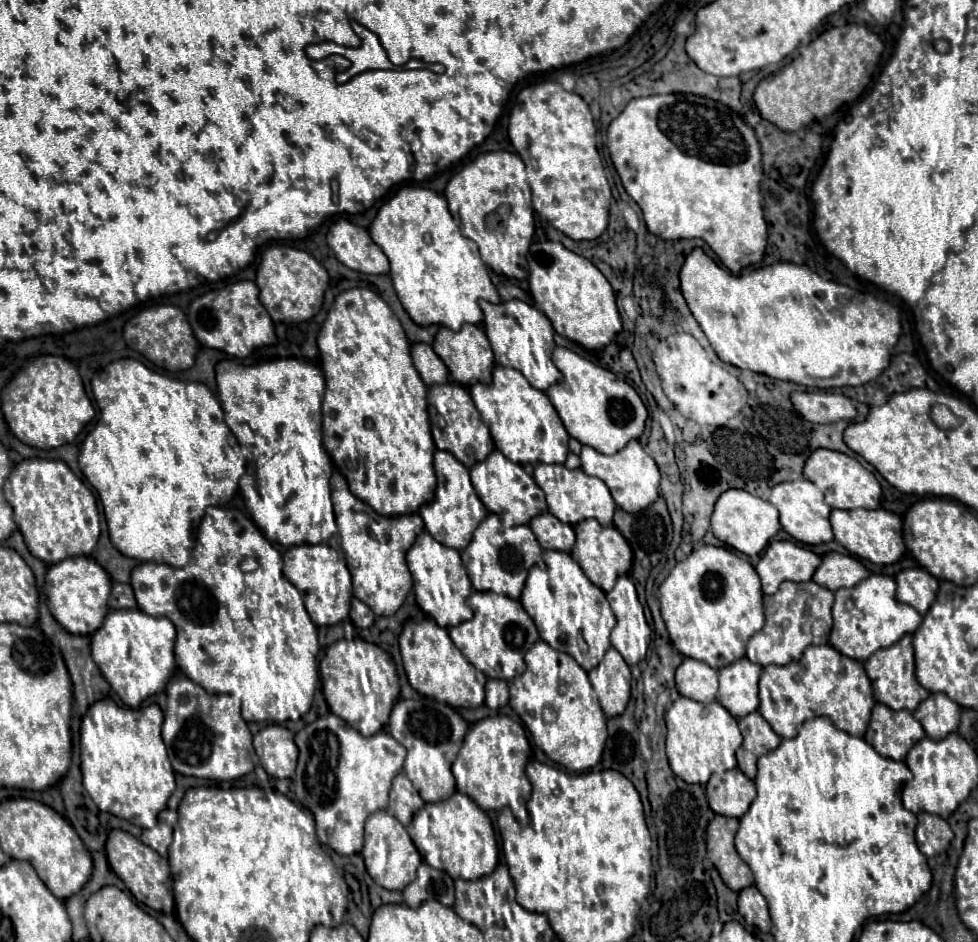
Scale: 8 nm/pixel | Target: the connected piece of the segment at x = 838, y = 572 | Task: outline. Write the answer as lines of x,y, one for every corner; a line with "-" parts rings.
828,553
822,557
822,563
814,573
812,581
830,591
838,591
840,587
854,587
868,575
870,573
856,557
842,553

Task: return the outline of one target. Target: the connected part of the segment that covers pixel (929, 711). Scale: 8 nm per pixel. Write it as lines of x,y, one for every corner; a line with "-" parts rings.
932,693
914,711
914,717
922,723
930,739
944,739
946,735
958,731
960,713
962,709
958,703
948,699
944,693

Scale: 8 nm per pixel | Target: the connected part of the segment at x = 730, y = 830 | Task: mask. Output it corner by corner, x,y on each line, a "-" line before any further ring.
714,817
706,829
706,845
708,859
718,869
722,881
732,891
742,891
754,885
754,877
750,867
740,859
734,847
734,837
738,831
738,819
732,817

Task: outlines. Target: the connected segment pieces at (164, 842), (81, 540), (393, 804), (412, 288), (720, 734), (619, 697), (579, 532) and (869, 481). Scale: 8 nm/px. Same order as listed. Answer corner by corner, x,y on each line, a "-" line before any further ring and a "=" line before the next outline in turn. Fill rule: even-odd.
158,823
154,829
144,829
142,831
142,843
152,847
158,855
166,855
170,843
172,843
172,827
166,823
=
24,459
4,483
4,497
14,509
14,521
30,553
52,565
66,557
90,555
100,537
100,515
94,491
80,481
64,461
=
398,773
394,777
392,789
390,789
390,805
388,811
406,827
412,821
412,815
424,807
424,801
420,799
418,791
410,783
410,779
404,773
=
402,187
378,209
368,231
388,257
394,291
416,325
444,325
458,331
462,323
482,323
480,299
500,303
500,295
490,281
476,243
460,233
446,199
436,191
=
680,697
666,711
666,727
668,763
682,781
706,785
712,773
724,773
736,767
736,751
742,745
742,735
736,719
718,701
702,705
694,699
=
610,647
598,667
588,671
590,683
596,691
600,707
606,717
624,713
630,699
631,670
622,655
=
586,519
574,527
576,543
572,547
572,559
582,567
586,577
600,587
602,591
610,591
620,575
626,575
632,567
632,551
626,539
616,531
616,527
602,527
596,519
=
820,449
814,451
808,457
808,463
804,467
804,477
808,481
812,481
826,497
826,503
834,509
878,509
880,507
880,499
882,499
882,487
878,483
878,479
874,477
872,471
868,471
866,467
862,467
854,457
848,457
844,453
838,451
830,451
830,449

